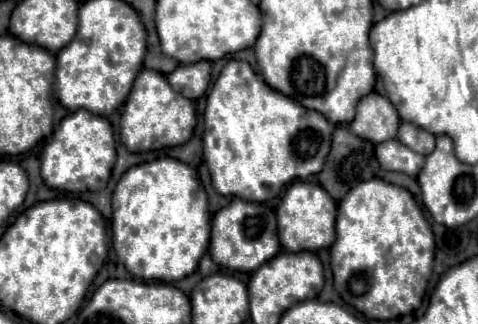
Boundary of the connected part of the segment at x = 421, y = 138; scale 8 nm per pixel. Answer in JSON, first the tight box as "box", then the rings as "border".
{"box":[398,121,434,155],"border":[[[402,121],[398,129],[398,141],[404,143],[408,149],[428,155],[434,149],[434,135],[428,133],[426,129],[420,129],[420,125],[412,125],[410,121]]]}

